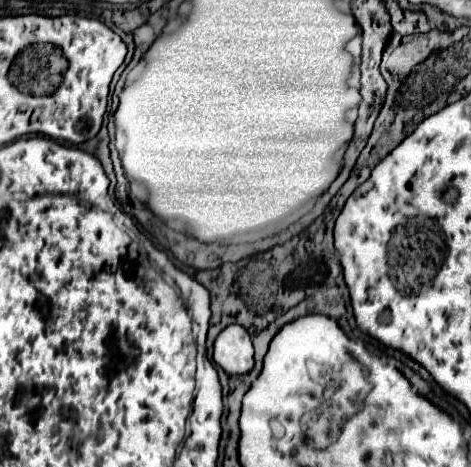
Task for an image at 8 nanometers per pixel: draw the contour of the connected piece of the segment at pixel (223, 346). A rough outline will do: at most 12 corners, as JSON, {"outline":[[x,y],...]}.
{"outline":[[239,324],[215,340],[213,360],[231,376],[253,370],[253,344]]}

